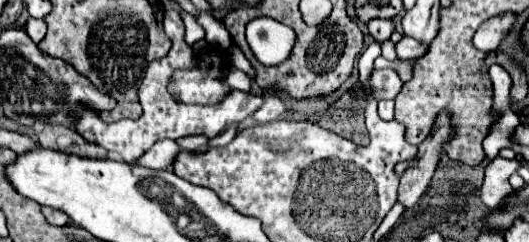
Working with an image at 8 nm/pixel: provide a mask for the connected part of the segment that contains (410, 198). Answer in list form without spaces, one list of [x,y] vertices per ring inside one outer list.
[[[441,115],[441,119],[437,119],[437,123],[433,125],[431,137],[419,145],[419,155],[409,161],[409,167],[399,179],[397,203],[401,203],[405,209],[413,207],[429,187],[429,181],[443,151],[441,143],[445,143],[449,135],[453,135],[453,127],[449,127],[449,115]]]

